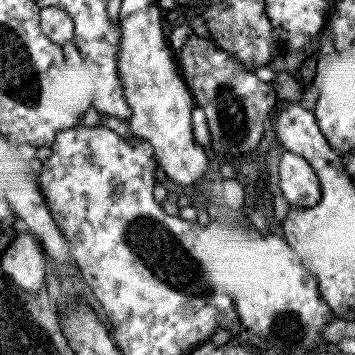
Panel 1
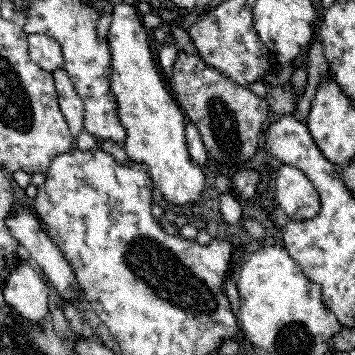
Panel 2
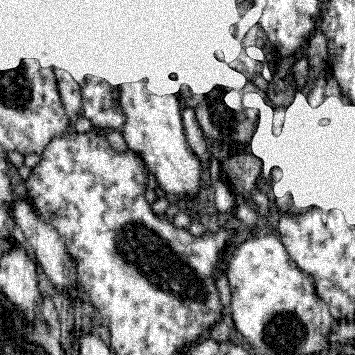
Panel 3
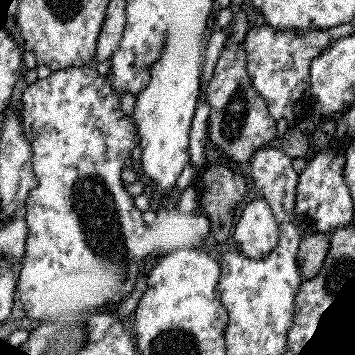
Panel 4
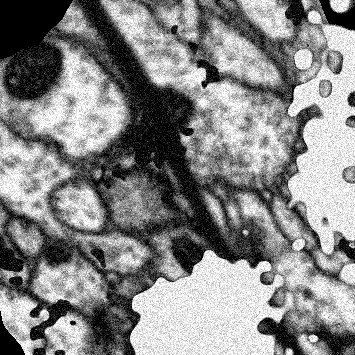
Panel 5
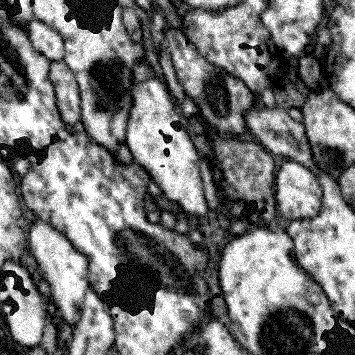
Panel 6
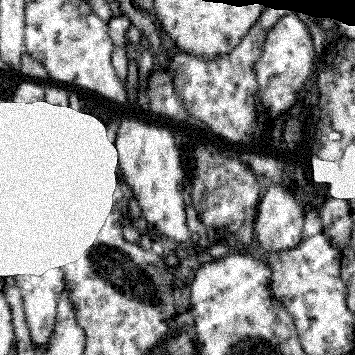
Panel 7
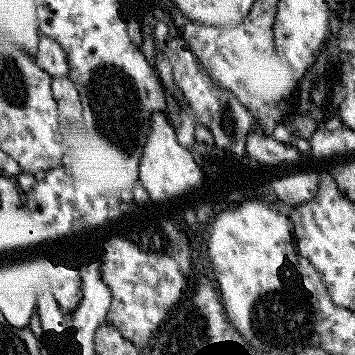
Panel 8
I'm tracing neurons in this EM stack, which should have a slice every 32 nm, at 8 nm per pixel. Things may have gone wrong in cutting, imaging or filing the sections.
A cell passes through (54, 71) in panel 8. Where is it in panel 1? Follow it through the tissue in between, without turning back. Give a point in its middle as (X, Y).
(56, 24)

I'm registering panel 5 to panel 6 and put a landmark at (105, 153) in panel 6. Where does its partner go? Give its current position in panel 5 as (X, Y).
(233, 181)

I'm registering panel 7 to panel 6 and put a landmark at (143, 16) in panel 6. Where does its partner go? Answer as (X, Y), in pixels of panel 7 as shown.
(133, 56)

